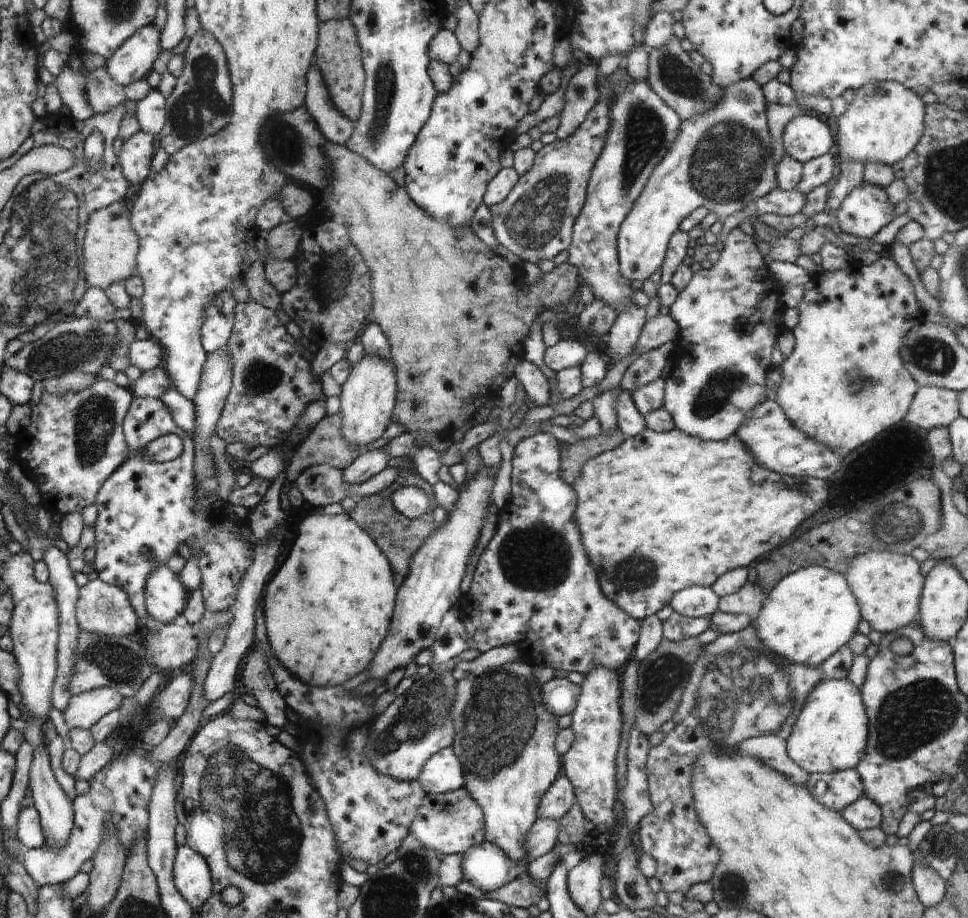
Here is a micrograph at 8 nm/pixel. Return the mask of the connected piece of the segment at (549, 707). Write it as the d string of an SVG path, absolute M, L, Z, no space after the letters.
M554 677L541 686L541 695L546 710L557 717L574 710L580 693L580 685L572 683L566 677Z

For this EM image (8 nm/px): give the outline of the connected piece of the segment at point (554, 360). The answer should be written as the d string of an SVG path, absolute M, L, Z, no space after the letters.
M560 339L554 346L548 347L544 352L544 362L555 373L562 369L581 366L588 354L589 347L578 339Z

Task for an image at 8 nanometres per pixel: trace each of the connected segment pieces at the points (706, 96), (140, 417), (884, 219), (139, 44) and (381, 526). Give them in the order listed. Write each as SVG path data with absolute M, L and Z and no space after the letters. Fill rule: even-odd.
M673 36L669 44L657 49L648 49L649 77L647 83L652 90L671 108L681 120L693 117L699 112L712 108L721 95L721 88L714 84L711 76L706 75L682 49L680 40Z
M136 396L133 397L133 404L130 405L129 414L125 418L125 433L131 456L104 482L95 501L98 516L93 525L95 530L93 545L96 548L94 570L97 578L126 590L140 623L144 623L146 617L149 616L145 607L145 586L151 574L154 574L157 567L166 565L168 560L178 553L180 544L186 544L191 550L198 548L197 563L201 571L199 588L202 591L204 606L211 611L232 609L239 592L240 582L249 570L249 566L253 564L254 544L253 540L240 534L240 528L234 527L231 521L226 520L224 523L219 522L210 526L210 522L204 514L205 508L198 506L196 500L192 502L192 490L196 494L198 480L194 476L195 464L192 446L195 444L192 444L191 436L177 425L172 411L162 402L161 398ZM162 435L178 435L183 442L183 451L178 458L163 463L158 463L154 459L144 459L139 450L152 444Z
M862 182L848 193L834 215L841 232L870 239L895 218L894 207L884 187Z
M146 25L146 30L137 31L138 34L134 33L134 38L130 38L126 46L121 46L104 66L107 73L123 87L132 80L138 82L140 78L144 79L160 54L160 30Z
M415 465L410 467L396 468L399 474L395 481L388 487L379 492L367 497L356 498L356 504L348 509L351 518L357 522L357 525L364 528L366 532L372 536L373 541L378 545L378 548L385 554L392 570L394 570L393 581L398 588L402 586L406 575L408 574L409 562L414 553L420 548L420 545L431 534L434 534L437 523L434 521L434 509L439 506L436 497L432 494L432 487L427 481L422 480L418 476L418 471ZM402 486L418 486L429 498L428 510L420 517L415 519L406 518L402 513L399 513L392 504L392 492L402 488Z

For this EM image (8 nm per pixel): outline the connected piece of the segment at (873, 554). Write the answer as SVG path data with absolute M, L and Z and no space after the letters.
M883 548L882 551L868 551L854 557L844 576L857 598L861 618L868 622L871 630L891 633L918 620L925 577L912 554L891 553Z

